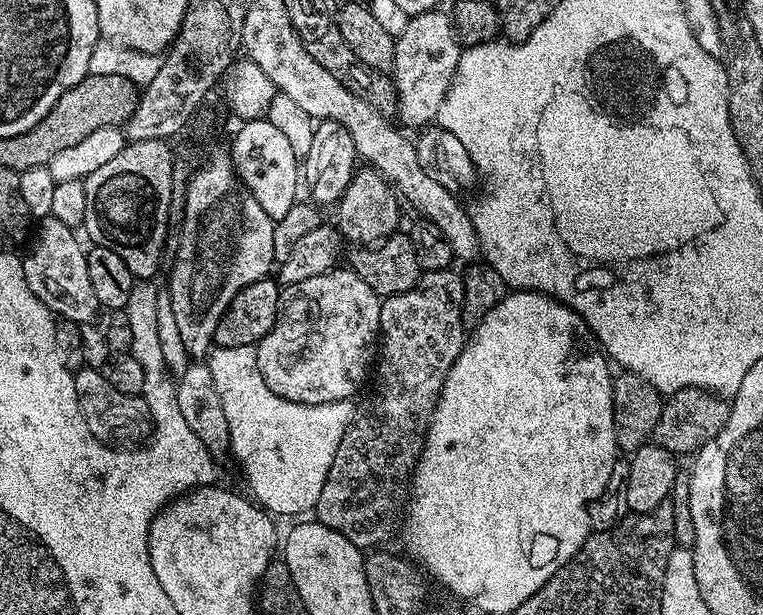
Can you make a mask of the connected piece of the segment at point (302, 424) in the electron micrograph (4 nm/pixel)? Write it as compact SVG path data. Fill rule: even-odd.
M253 346L224 348L224 400L228 400L227 416L232 416L232 429L228 431L230 452L231 455L236 455L236 460L244 471L251 499L276 518L300 518L311 513L318 502L318 494L322 494L322 486L326 486L326 474L330 474L334 454L338 454L338 442L342 442L354 418L356 404L352 400L299 404L274 394L274 390L266 386L262 370L258 370L258 358Z

